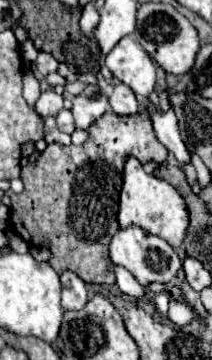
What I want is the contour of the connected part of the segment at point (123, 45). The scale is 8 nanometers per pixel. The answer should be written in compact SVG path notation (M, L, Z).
M125 36L107 54L105 66L139 96L149 96L155 88L155 64L131 36Z

